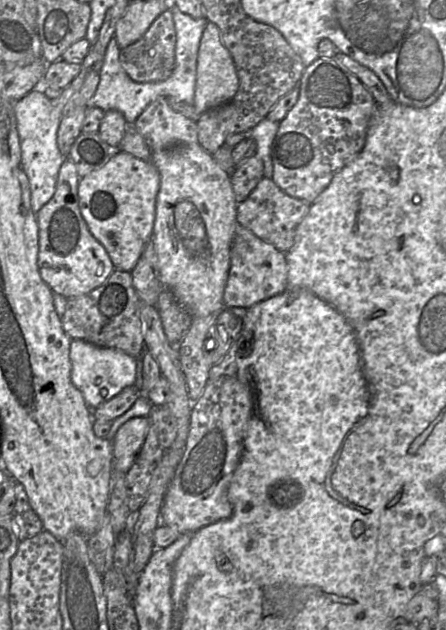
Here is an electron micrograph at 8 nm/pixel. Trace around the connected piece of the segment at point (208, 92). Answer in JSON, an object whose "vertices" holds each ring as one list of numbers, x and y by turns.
{"vertices":[[207,22,198,51,193,105,197,112,202,115,208,110,229,102,237,93,238,88,239,78,232,55,222,42,218,26,212,22]]}

